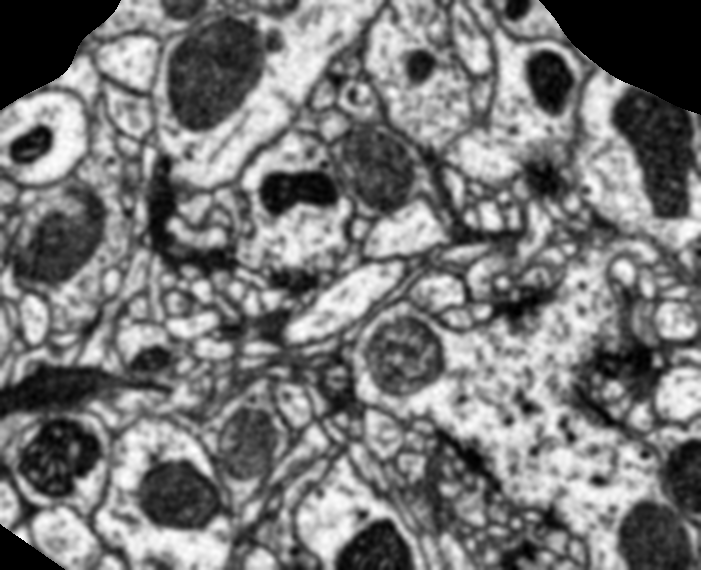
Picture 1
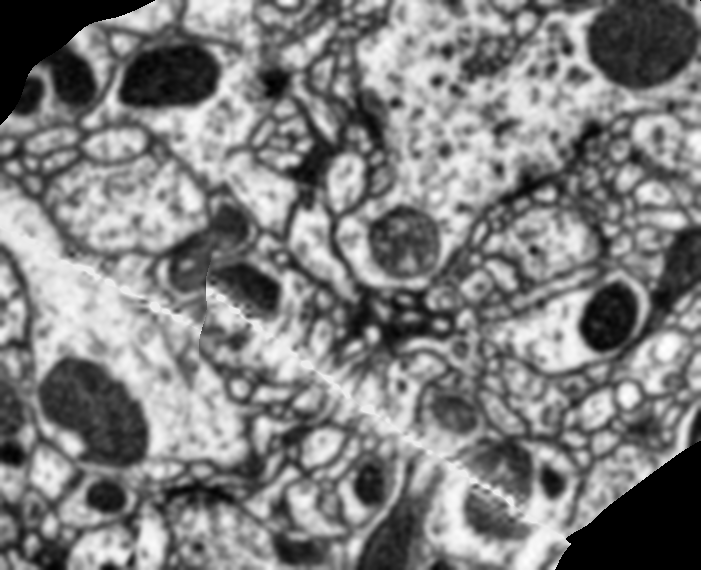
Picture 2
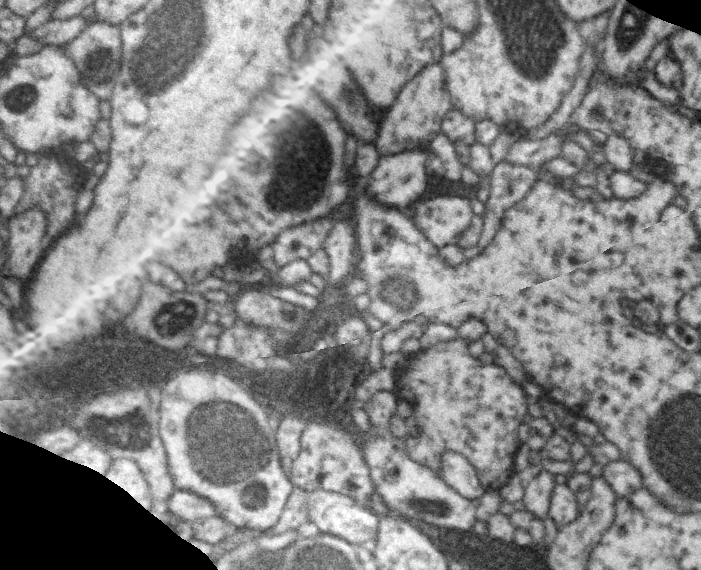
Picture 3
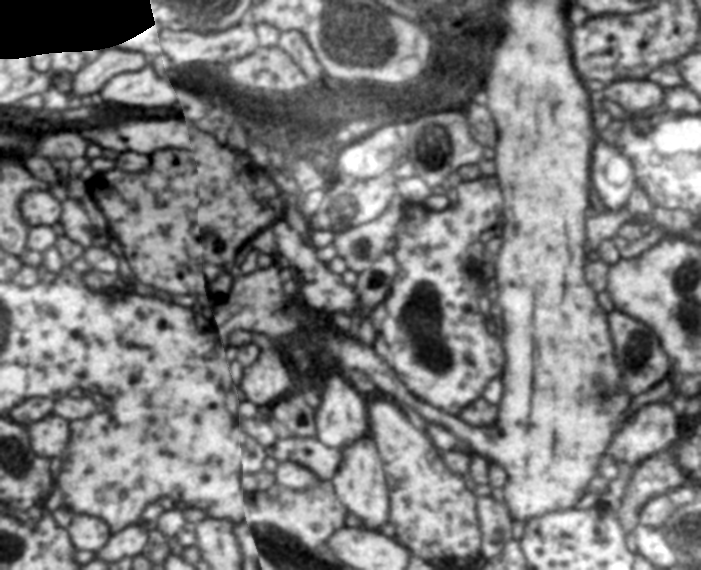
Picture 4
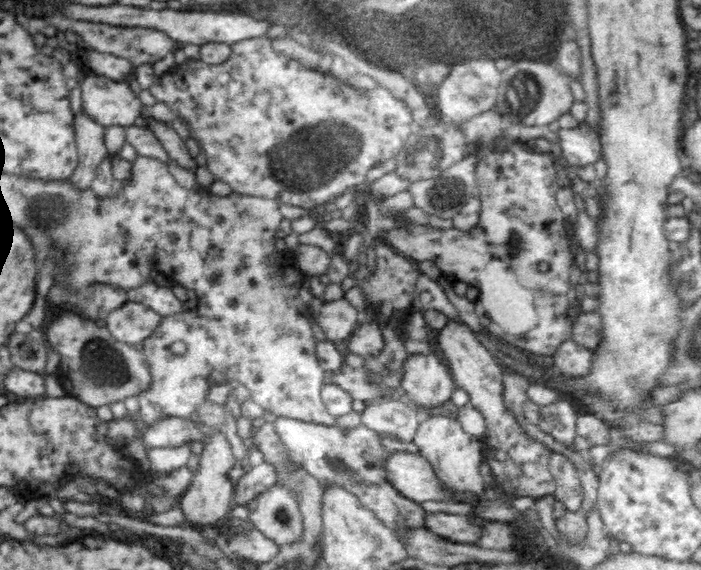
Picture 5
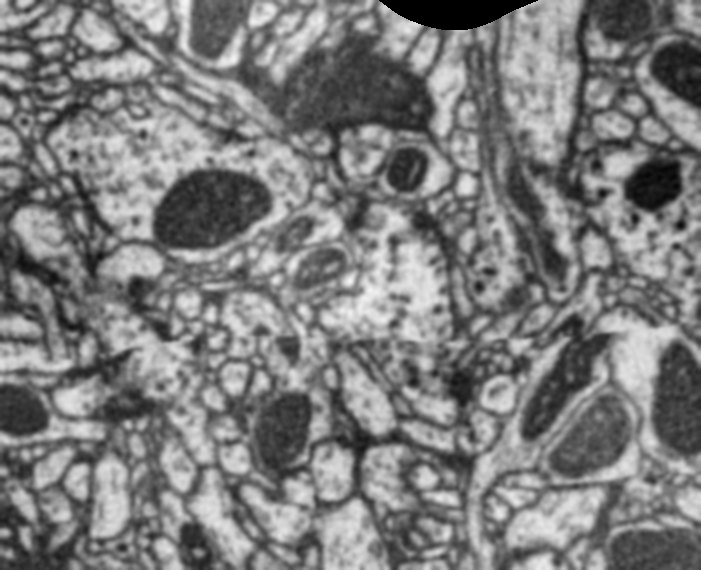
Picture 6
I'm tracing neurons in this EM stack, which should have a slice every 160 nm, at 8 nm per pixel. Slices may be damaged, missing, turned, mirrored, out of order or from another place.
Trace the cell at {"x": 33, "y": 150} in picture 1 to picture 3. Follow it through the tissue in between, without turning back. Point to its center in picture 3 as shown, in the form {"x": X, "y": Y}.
{"x": 40, "y": 102}

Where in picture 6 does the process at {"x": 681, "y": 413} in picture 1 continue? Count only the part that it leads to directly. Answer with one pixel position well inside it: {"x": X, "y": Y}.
{"x": 30, "y": 359}

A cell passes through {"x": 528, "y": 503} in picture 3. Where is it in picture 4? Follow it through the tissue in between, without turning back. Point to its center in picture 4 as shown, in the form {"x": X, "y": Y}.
{"x": 77, "y": 225}

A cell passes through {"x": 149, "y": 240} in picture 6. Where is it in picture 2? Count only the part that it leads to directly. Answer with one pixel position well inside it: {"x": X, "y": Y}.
{"x": 543, "y": 241}

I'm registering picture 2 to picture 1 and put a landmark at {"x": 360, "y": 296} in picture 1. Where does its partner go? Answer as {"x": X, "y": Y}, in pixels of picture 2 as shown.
{"x": 334, "y": 273}

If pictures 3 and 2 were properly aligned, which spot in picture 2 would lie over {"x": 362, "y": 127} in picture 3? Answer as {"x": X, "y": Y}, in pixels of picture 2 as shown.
{"x": 237, "y": 226}

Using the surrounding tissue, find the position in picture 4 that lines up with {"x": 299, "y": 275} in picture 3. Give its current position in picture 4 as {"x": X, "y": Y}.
{"x": 365, "y": 247}

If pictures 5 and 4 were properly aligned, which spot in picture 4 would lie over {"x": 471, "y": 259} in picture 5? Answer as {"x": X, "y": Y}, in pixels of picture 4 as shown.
{"x": 381, "y": 318}

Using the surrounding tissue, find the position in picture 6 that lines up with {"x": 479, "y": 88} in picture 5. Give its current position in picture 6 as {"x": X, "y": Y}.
{"x": 374, "y": 155}

